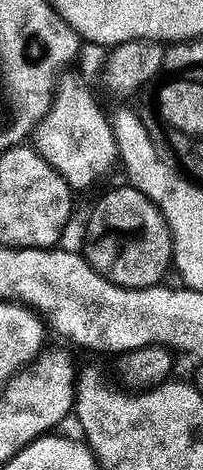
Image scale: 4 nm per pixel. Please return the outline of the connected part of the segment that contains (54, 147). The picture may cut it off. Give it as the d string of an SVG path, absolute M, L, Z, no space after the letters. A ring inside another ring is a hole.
M63 75L58 82L50 109L38 121L32 133L32 144L39 154L57 170L66 180L71 189L86 188L100 179L114 164L117 163L119 150L115 146L114 132L111 130L109 117L104 114L91 92L74 76Z

